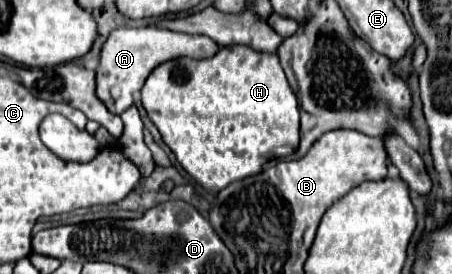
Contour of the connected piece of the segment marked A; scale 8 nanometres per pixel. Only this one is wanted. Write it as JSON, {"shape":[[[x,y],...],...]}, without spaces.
{"shape":[[[146,26],[146,28],[120,28],[108,36],[108,42],[100,54],[100,66],[96,72],[98,84],[98,98],[106,104],[106,108],[114,114],[122,114],[128,106],[134,104],[134,96],[144,86],[148,74],[174,58],[190,56],[194,60],[204,60],[214,56],[220,46],[208,36],[190,36],[174,30],[166,30],[160,26]]]}

